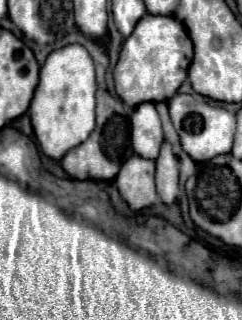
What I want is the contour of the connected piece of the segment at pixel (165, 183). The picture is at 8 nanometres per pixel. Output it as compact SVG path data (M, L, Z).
M167 141L163 143L163 147L159 151L155 181L157 181L159 197L163 199L163 203L171 205L179 193L179 161L173 155L171 143L167 143Z

